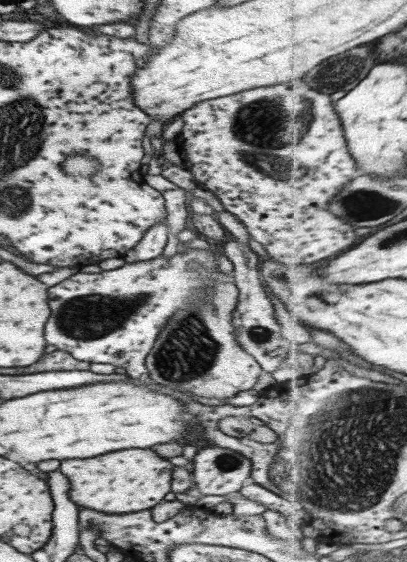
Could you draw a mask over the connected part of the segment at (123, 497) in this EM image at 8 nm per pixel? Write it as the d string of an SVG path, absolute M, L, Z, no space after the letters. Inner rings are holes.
M115 450L113 454L99 454L97 458L71 458L59 464L59 472L69 480L69 498L79 509L93 509L101 514L131 514L151 509L162 501L170 491L170 480L174 466L163 458L159 458L151 450Z

